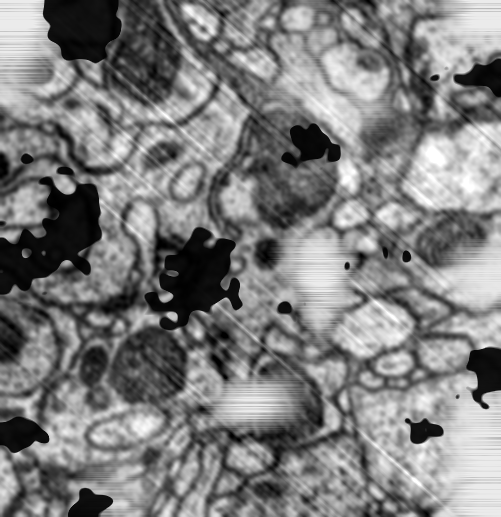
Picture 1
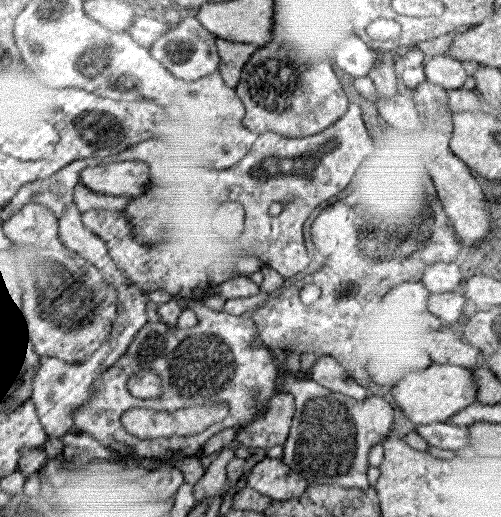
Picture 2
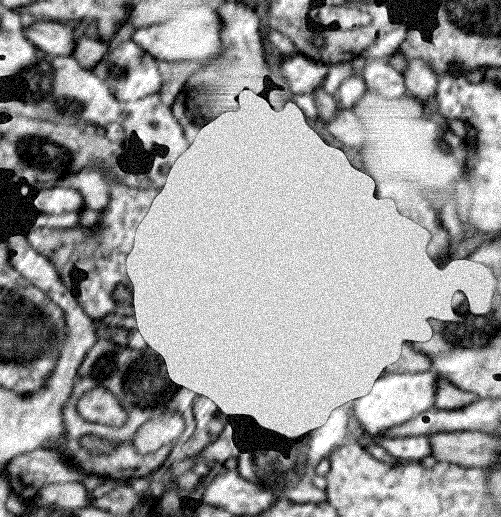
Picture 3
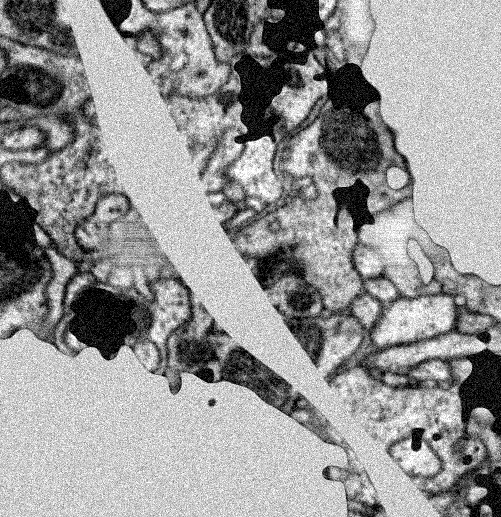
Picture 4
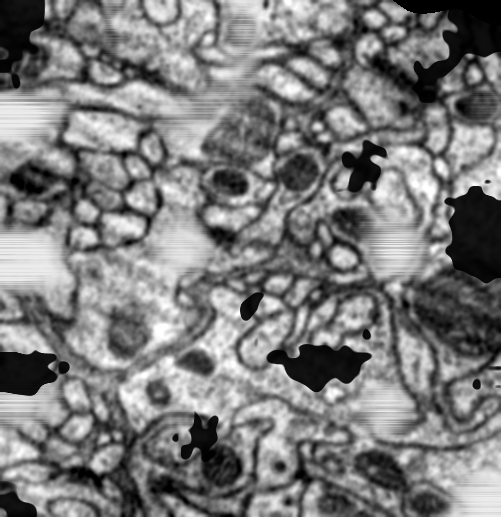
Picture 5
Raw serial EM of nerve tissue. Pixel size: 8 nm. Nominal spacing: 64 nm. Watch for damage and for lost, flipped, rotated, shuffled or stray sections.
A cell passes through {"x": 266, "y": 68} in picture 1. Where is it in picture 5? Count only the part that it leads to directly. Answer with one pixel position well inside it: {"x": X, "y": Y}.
{"x": 75, "y": 393}

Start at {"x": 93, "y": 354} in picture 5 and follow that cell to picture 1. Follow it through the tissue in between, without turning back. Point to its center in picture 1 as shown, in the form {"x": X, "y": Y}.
{"x": 274, "y": 213}

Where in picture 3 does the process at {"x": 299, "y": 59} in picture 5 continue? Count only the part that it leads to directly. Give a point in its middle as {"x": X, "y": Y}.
{"x": 207, "y": 514}

